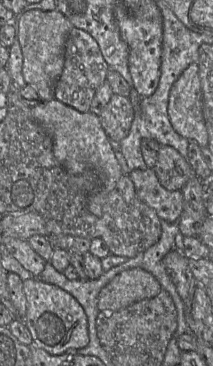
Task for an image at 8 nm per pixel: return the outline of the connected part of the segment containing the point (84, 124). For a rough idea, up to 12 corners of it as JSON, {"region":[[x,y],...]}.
{"region":[[56,99],[30,113],[67,172],[95,171],[102,216],[124,174],[99,116]]}

